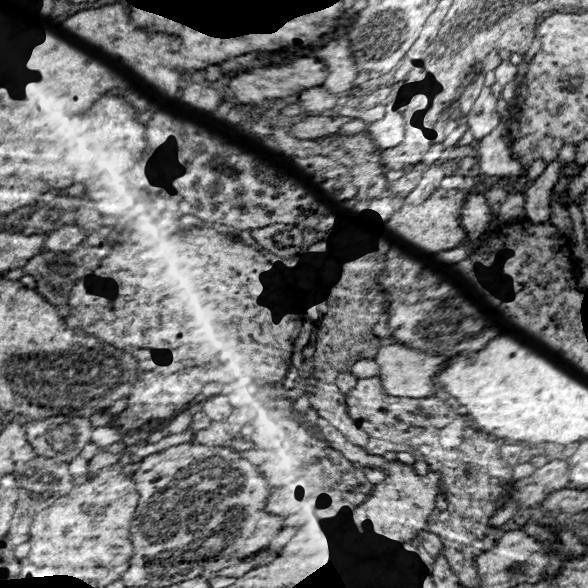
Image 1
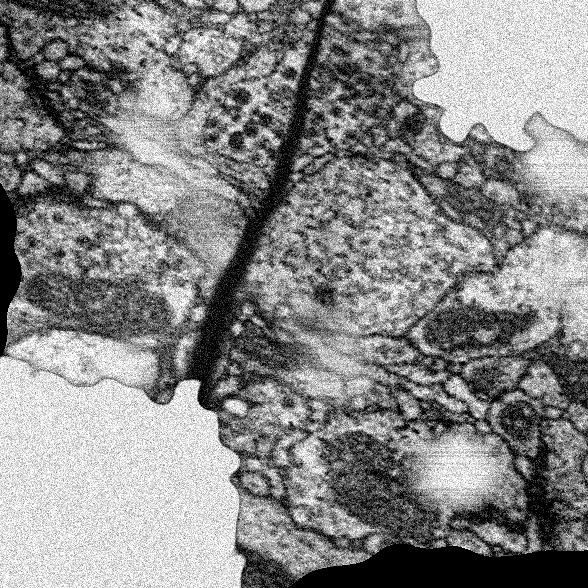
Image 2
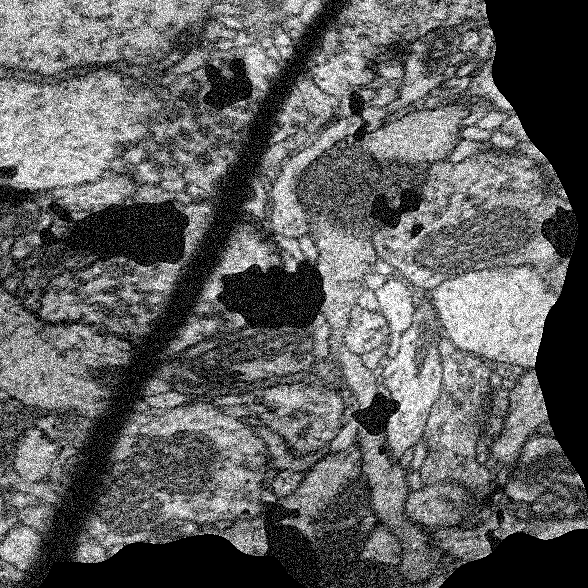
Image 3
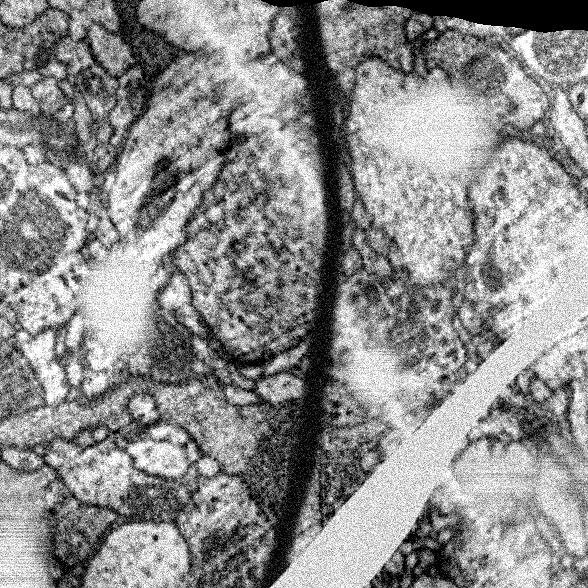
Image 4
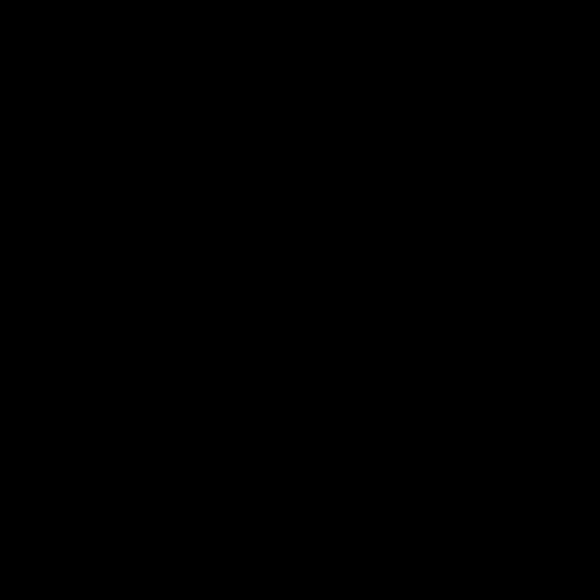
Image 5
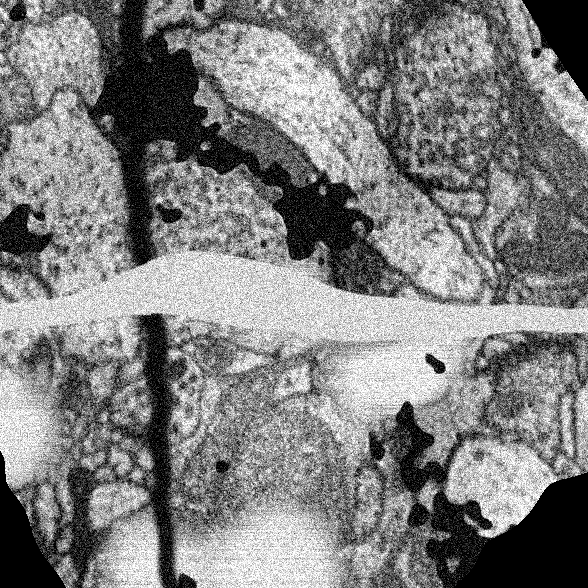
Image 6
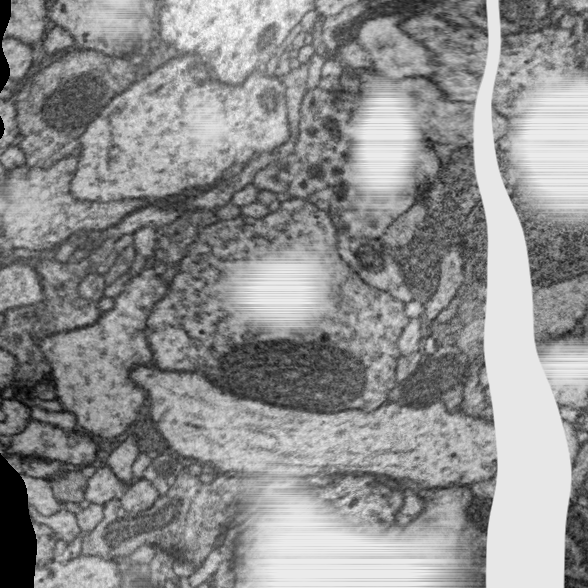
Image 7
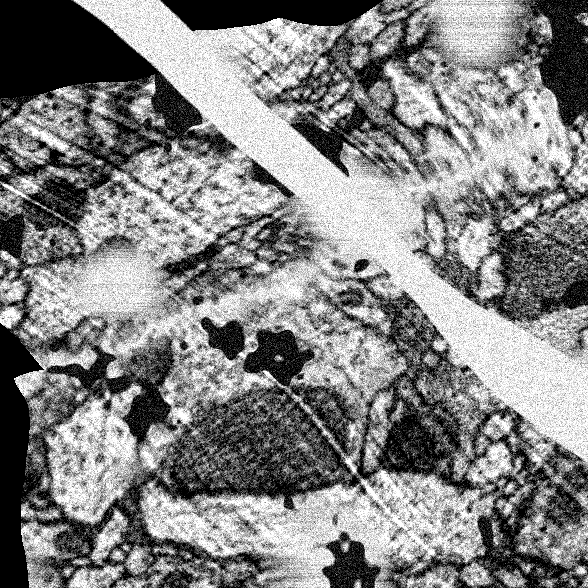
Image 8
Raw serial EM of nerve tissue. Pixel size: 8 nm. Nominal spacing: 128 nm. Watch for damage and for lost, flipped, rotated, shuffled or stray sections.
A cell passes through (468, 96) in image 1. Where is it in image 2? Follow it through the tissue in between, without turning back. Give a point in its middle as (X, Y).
(71, 62)

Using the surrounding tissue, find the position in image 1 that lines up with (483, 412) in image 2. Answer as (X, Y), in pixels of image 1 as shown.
(72, 478)

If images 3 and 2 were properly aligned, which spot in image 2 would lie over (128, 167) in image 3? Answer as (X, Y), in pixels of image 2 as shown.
(407, 120)

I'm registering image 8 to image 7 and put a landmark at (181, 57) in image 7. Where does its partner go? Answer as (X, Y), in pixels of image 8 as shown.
(147, 151)

